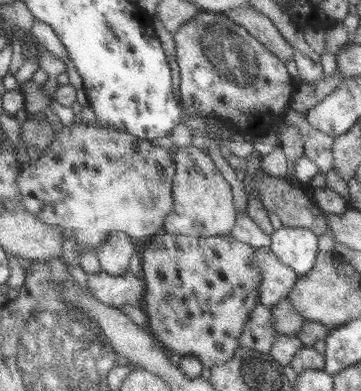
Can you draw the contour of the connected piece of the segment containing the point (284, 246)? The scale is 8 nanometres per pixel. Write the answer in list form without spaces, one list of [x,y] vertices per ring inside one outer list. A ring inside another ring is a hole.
[[[282,227],[271,236],[271,252],[298,276],[314,268],[317,256],[317,234],[303,227]]]

